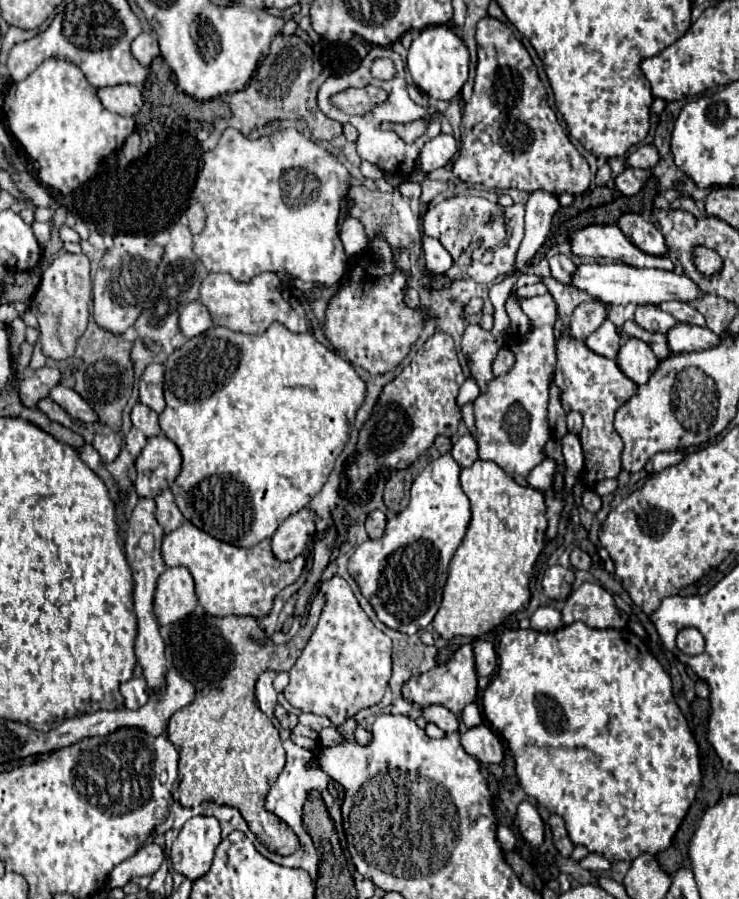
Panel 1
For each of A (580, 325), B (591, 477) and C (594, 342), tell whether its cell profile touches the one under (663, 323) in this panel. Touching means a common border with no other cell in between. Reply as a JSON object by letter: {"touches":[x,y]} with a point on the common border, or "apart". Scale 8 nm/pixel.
{"A":"apart","B":"apart","C":"apart"}

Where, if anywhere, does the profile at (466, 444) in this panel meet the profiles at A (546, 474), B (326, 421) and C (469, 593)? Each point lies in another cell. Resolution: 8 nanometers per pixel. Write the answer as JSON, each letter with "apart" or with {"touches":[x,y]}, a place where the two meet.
{"A":"apart","B":"apart","C":{"touches":[471,465]}}

